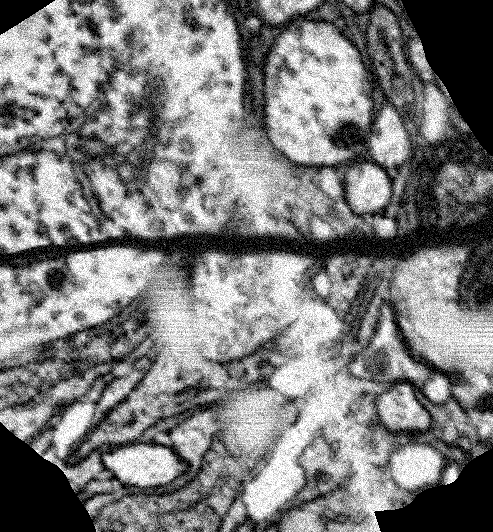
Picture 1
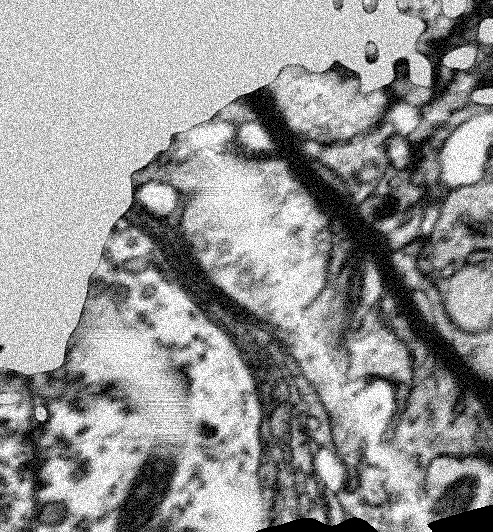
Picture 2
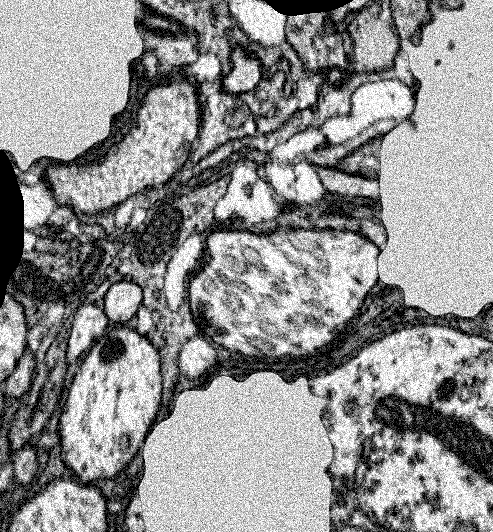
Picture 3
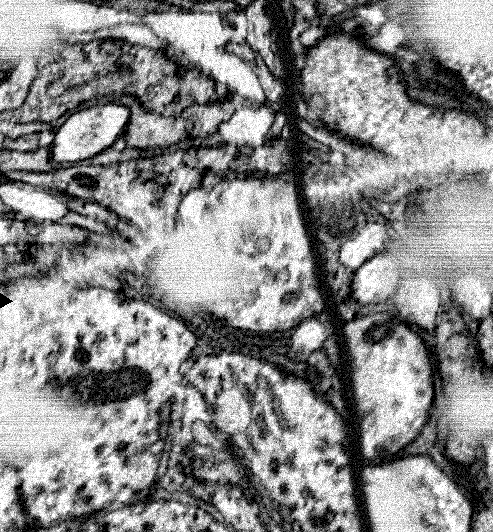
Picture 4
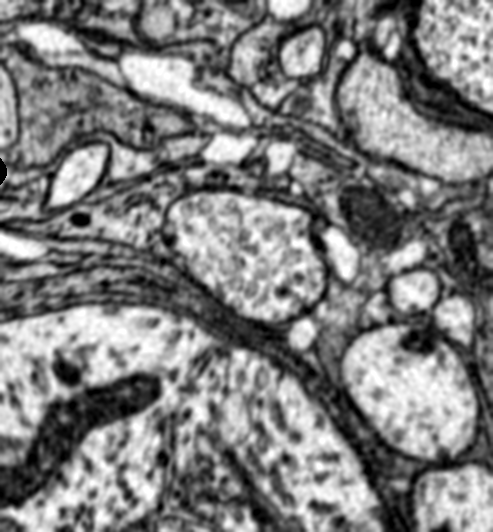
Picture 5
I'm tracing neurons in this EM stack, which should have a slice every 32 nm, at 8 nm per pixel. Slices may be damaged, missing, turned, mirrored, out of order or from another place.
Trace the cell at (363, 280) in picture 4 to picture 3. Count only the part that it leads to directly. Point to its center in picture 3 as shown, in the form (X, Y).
(122, 301)

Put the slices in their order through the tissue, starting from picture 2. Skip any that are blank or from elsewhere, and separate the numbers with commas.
2, 3, 1, 5, 4

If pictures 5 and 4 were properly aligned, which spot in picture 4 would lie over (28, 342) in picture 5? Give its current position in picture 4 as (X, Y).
(54, 319)

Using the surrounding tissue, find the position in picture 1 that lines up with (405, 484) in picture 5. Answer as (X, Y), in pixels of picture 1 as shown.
(257, 27)

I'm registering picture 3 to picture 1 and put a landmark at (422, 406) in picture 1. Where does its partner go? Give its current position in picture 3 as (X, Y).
(229, 58)

